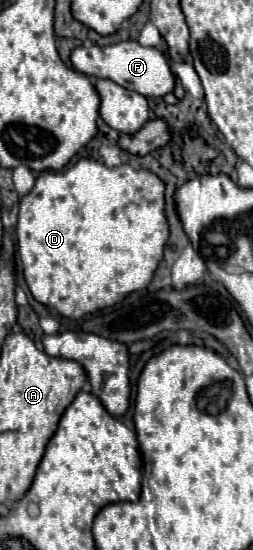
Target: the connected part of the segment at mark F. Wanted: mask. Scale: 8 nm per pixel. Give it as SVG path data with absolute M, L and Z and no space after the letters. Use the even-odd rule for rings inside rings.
M120 41L116 45L106 47L76 47L70 59L76 71L96 79L110 79L130 91L138 91L144 97L164 97L166 93L174 91L176 77L164 53L156 47L142 47L138 41Z

